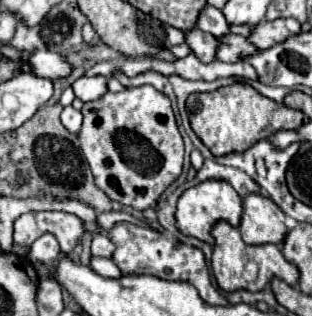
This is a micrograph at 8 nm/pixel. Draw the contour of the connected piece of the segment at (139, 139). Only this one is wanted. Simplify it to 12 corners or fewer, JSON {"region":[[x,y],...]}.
{"region":[[152,85],[82,107],[94,183],[154,207],[184,141]]}

